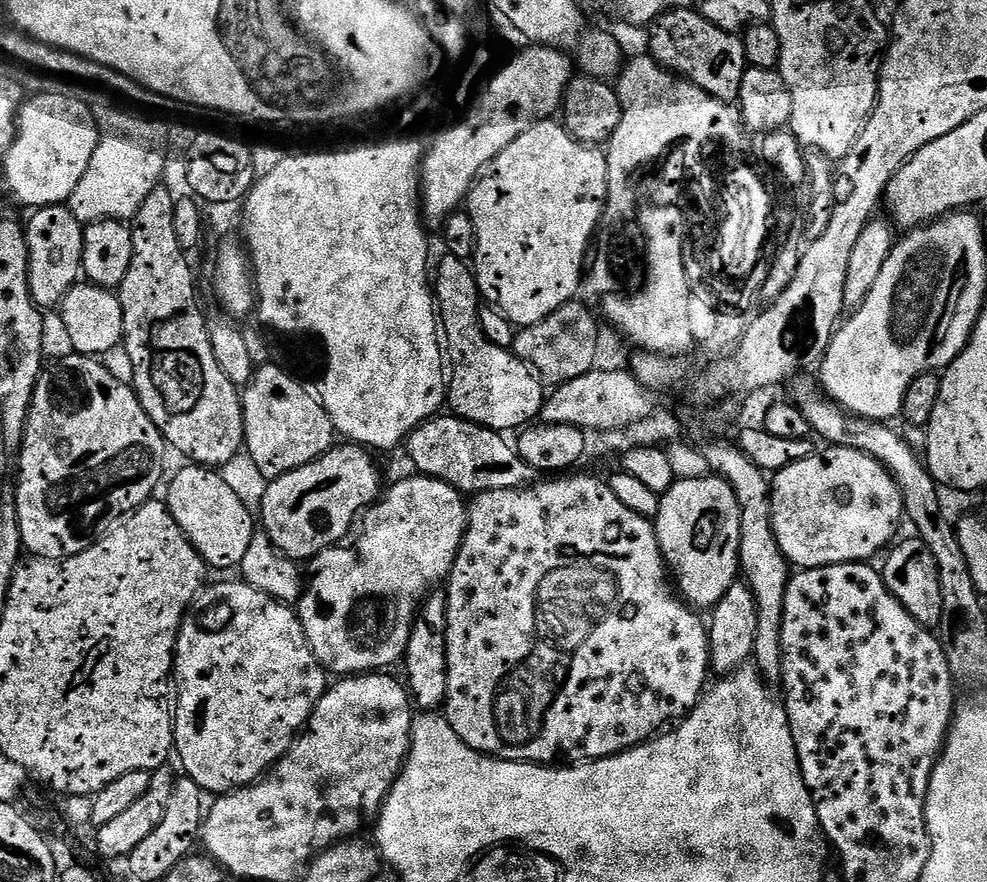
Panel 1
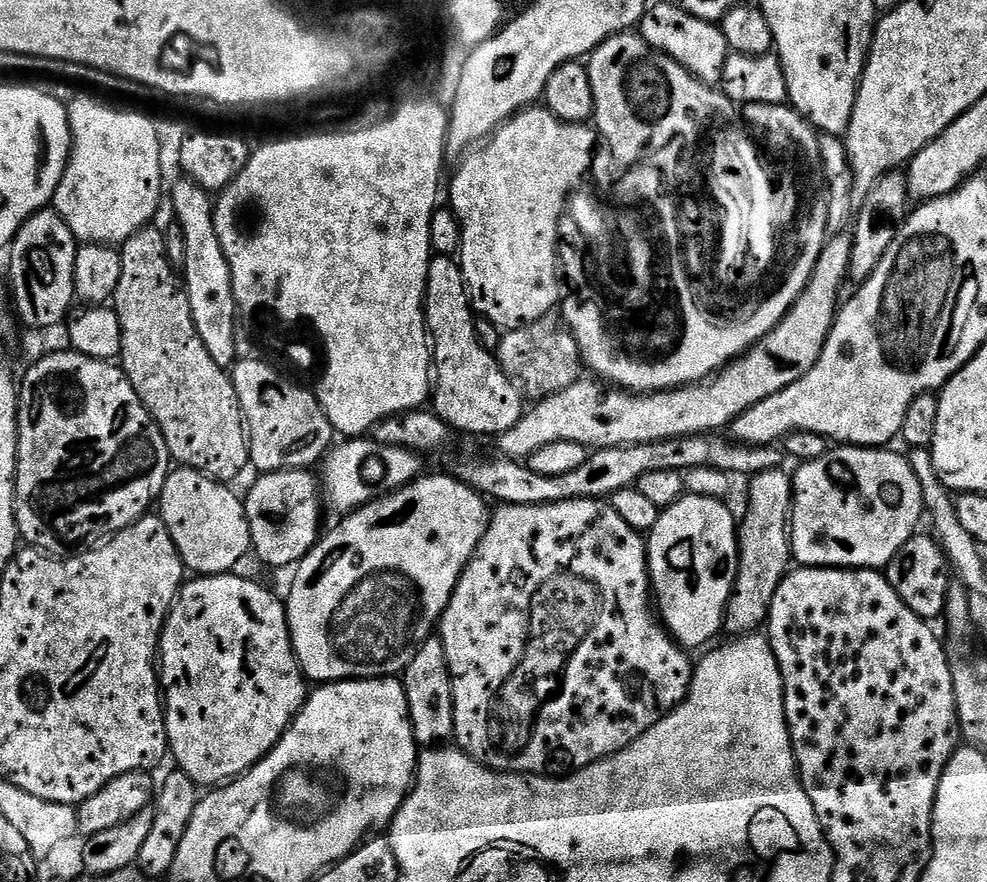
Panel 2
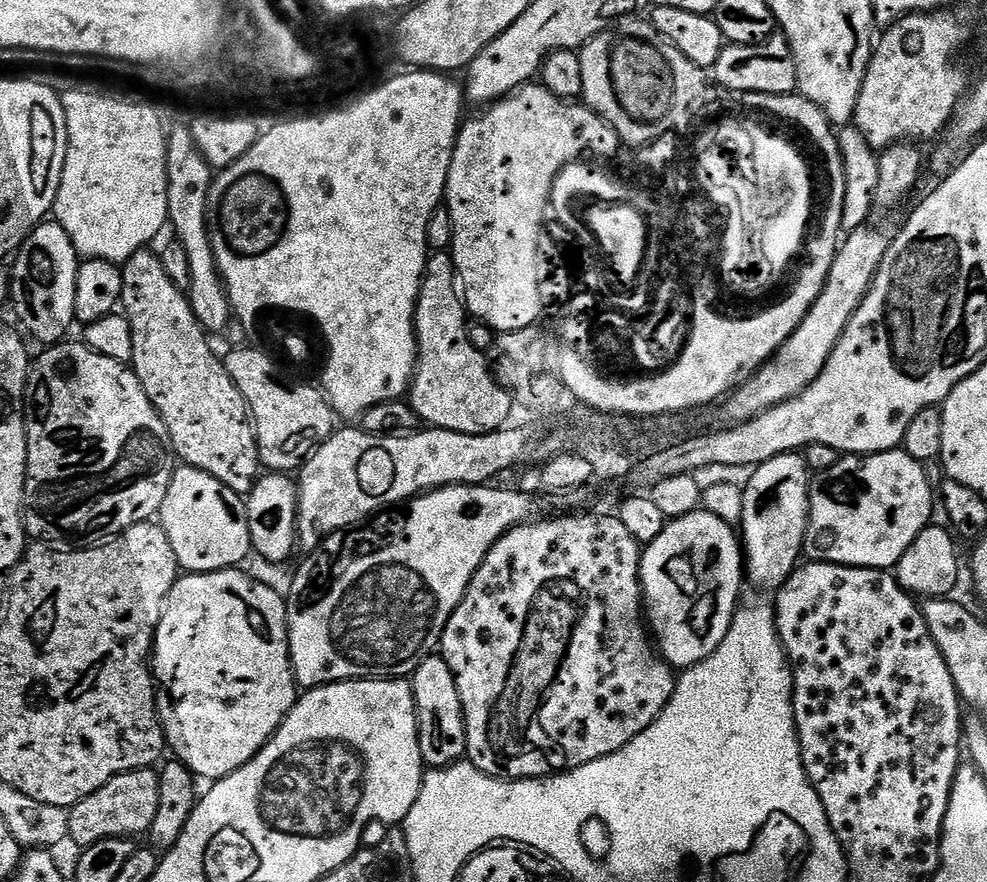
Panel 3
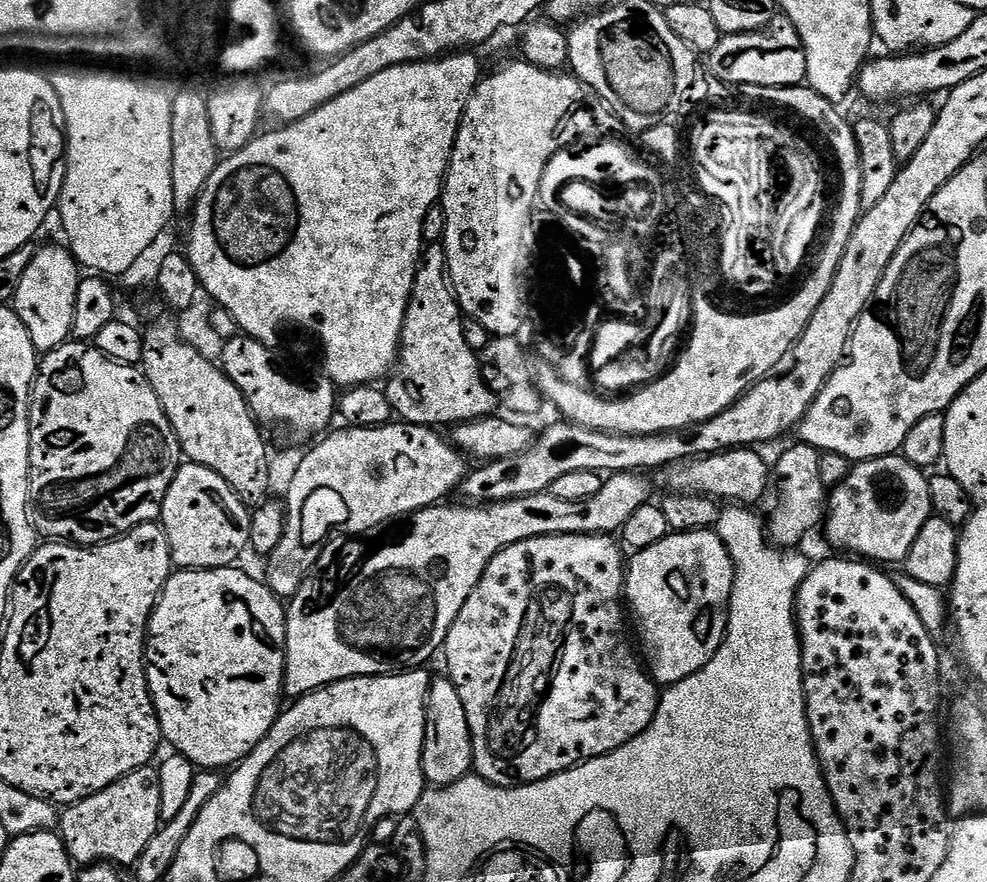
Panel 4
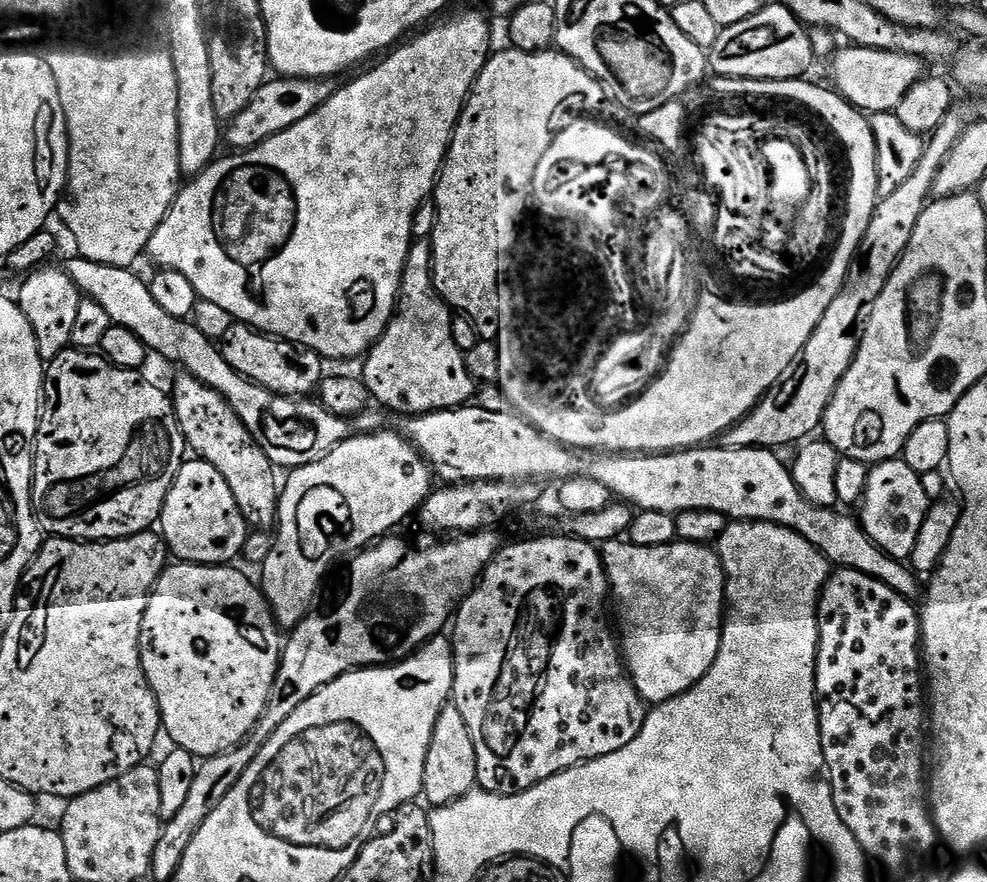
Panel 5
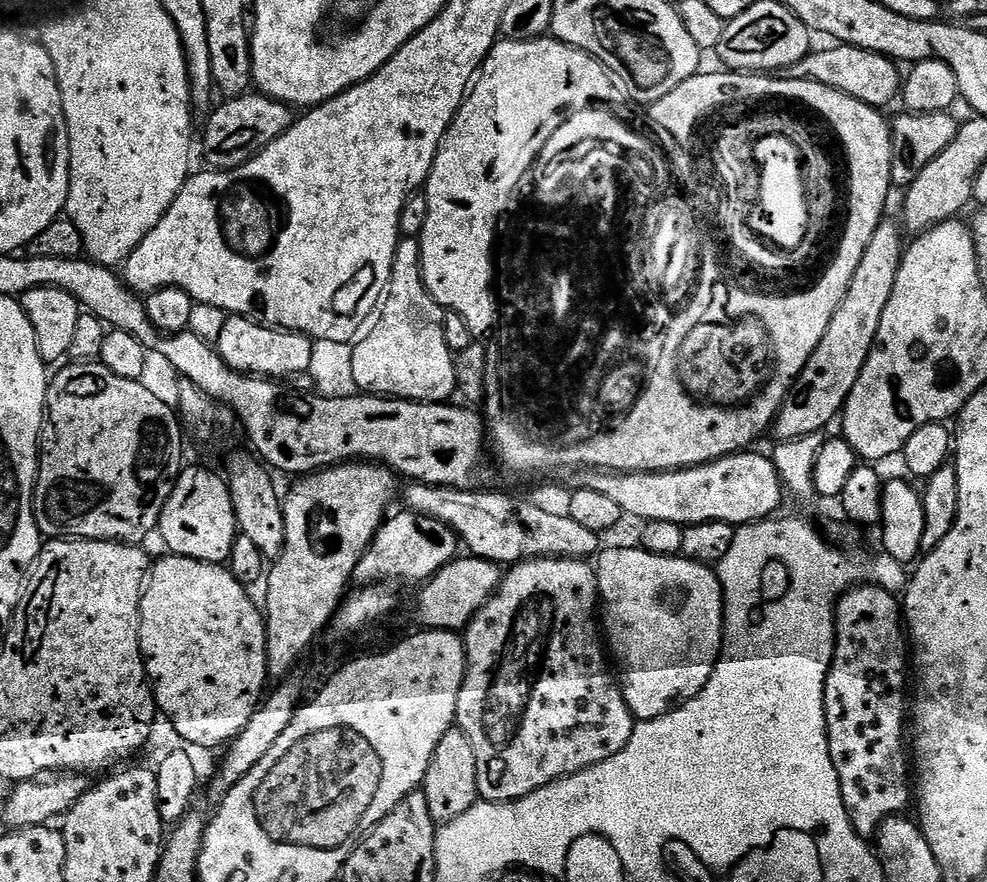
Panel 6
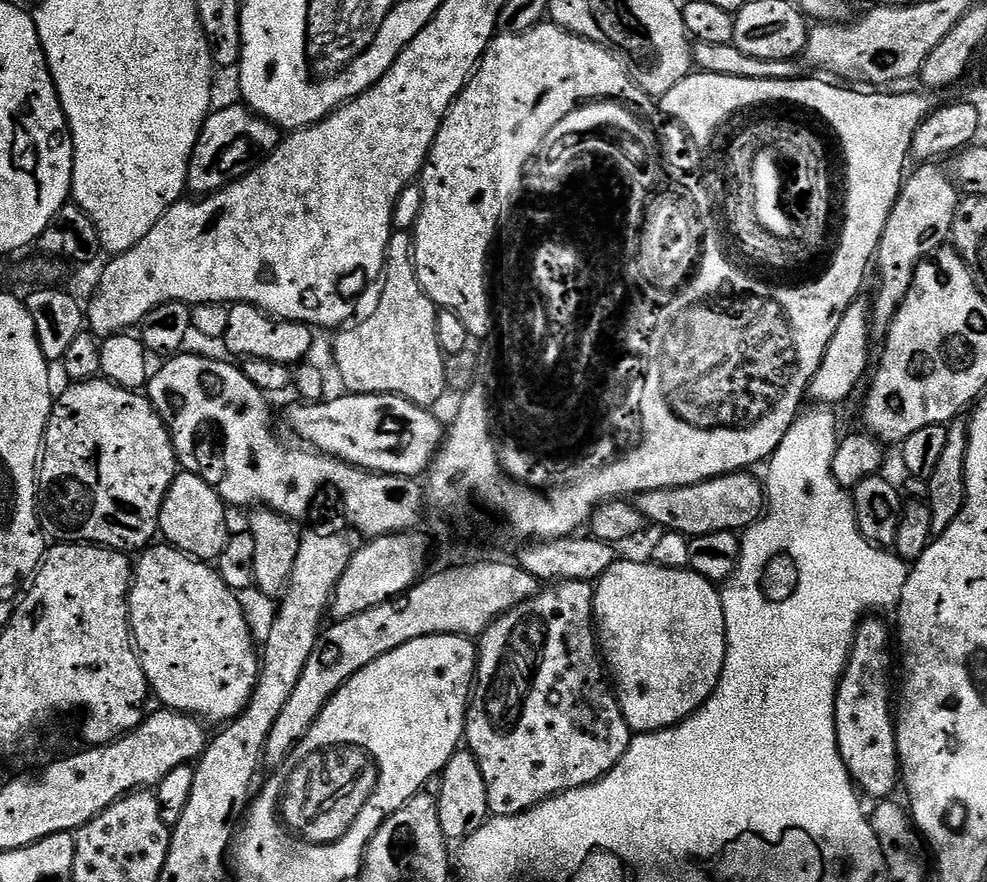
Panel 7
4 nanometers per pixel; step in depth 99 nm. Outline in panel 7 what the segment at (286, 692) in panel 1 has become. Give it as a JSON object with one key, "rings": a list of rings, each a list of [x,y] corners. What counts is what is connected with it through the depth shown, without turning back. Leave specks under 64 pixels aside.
{"rings":[[[164,542],[151,548],[141,551],[140,561],[135,561],[126,601],[130,635],[151,695],[155,699],[157,696],[165,709],[195,716],[204,722],[234,720],[248,707],[261,666],[257,647],[255,650],[252,646],[252,632],[244,617],[244,608],[240,605],[241,597],[221,582],[215,567],[185,556]]]}

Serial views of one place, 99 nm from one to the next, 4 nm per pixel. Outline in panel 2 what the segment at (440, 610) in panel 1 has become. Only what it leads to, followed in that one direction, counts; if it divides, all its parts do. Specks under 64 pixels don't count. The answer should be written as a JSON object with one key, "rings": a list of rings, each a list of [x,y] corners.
{"rings":[[[434,634],[418,650],[414,662],[404,669],[402,683],[408,699],[408,717],[412,719],[412,733],[420,746],[440,746],[454,736],[454,694],[452,675],[446,662],[446,650],[439,635]]]}

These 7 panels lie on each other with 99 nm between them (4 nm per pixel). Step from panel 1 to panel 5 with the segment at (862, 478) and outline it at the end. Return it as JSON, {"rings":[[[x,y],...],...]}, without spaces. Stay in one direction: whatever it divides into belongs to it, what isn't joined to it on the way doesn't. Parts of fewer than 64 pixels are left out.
{"rings":[[[903,458],[883,460],[869,471],[864,498],[858,505],[858,519],[864,527],[864,532],[883,552],[890,554],[896,560],[907,561],[911,557],[914,542],[918,542],[918,530],[922,530],[922,522],[930,507],[930,501],[920,479],[921,473],[910,470],[910,466],[906,466]]]}

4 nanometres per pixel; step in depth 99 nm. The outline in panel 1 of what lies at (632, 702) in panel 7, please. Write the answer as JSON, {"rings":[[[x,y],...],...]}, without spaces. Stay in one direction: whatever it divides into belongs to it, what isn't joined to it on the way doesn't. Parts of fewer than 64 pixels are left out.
{"rings":[[[715,474],[677,480],[670,486],[670,490],[661,496],[660,509],[654,517],[654,523],[660,552],[664,555],[667,571],[678,585],[679,595],[693,609],[712,609],[722,598],[722,594],[726,594],[726,590],[730,590],[730,586],[737,583],[740,571],[740,507],[732,484]]]}

